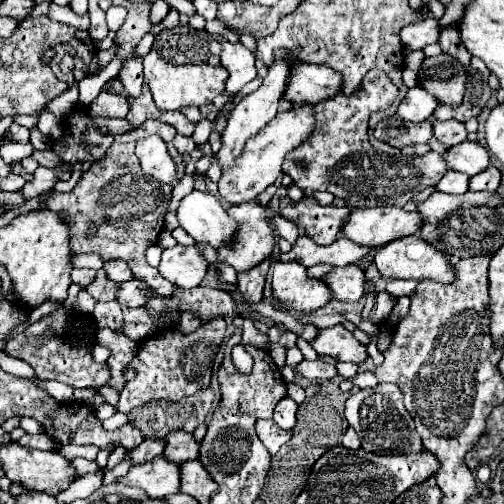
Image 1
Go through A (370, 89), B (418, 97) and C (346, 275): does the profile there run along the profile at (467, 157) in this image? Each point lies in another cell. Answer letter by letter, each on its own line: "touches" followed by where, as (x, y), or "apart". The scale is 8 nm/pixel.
A: touches (446, 162)
B: apart
C: apart

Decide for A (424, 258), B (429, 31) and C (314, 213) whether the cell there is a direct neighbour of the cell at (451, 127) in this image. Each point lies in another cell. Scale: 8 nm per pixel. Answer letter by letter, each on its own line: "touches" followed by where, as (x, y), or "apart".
A: apart
B: apart
C: apart

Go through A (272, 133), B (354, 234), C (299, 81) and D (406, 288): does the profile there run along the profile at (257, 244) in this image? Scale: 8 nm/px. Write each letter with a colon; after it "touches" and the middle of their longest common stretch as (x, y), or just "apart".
A: touches (242, 202)
B: apart
C: apart
D: apart

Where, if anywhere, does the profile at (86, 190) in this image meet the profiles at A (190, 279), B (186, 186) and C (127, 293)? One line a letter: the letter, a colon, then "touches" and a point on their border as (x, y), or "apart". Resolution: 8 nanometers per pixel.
A: touches (166, 278)
B: touches (173, 189)
C: touches (146, 283)

